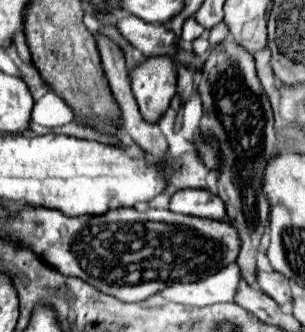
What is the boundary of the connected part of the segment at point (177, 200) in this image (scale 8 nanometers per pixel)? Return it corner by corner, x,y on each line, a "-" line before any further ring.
180,189
172,195
170,211
182,213
182,215
194,215
202,219
226,219
224,203
218,195
206,191
206,189

